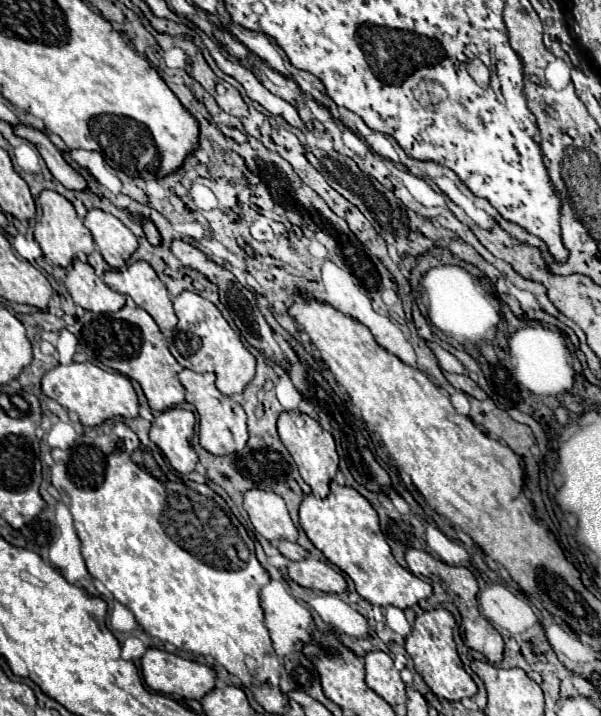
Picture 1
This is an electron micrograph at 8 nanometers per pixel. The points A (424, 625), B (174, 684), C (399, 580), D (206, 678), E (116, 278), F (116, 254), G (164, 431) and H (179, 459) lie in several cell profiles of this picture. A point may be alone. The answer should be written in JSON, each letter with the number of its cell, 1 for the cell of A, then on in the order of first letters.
{"A":1,"B":2,"C":3,"D":2,"E":4,"F":5,"G":6,"H":6}

